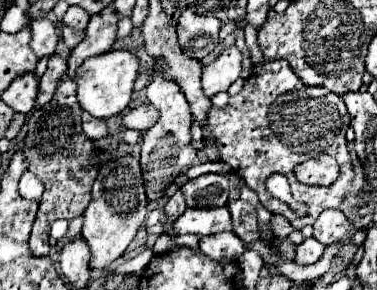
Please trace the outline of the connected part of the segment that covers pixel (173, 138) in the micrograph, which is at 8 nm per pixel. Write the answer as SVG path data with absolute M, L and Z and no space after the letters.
M156 58L154 64L154 76L152 82L146 88L148 100L154 104L158 110L160 118L158 122L144 132L142 136L142 150L140 150L140 166L142 166L142 178L144 178L144 188L148 202L162 198L164 190L174 182L174 178L184 172L188 166L192 166L196 152L190 144L190 126L192 126L192 114L190 114L190 104L180 90L176 80L164 78L164 60Z

